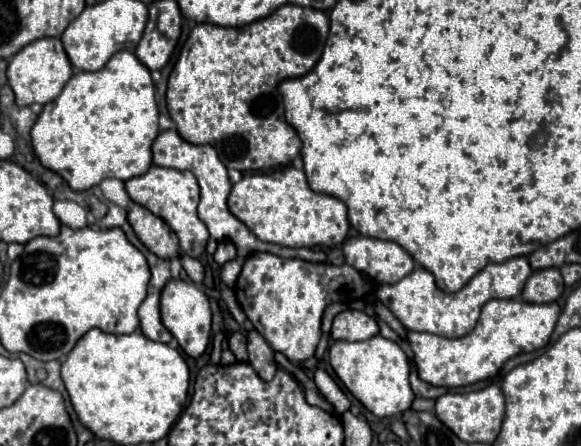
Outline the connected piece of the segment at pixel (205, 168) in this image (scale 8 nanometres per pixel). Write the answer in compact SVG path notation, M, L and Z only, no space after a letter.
M162 131L158 135L158 139L154 141L152 145L152 153L154 153L154 165L160 165L160 167L172 167L172 169L188 169L196 175L198 179L198 185L200 185L200 205L198 205L198 217L204 221L204 225L208 227L209 234L212 235L212 239L216 241L232 241L236 247L248 247L248 249L238 249L238 255L236 255L236 261L228 261L228 265L222 267L222 281L228 285L228 287L234 287L238 275L240 275L240 269L246 261L246 257L250 253L256 253L256 251L266 251L266 253L274 253L274 255L280 255L280 257L298 257L298 259L304 259L304 261L312 261L312 263L322 263L326 261L326 253L324 251L314 251L314 249L290 249L290 247L280 247L280 245L272 245L272 243L264 243L260 239L256 239L256 235L240 221L236 219L228 205L226 205L226 199L228 199L228 193L232 189L232 183L228 179L228 173L226 173L226 167L222 165L222 161L218 159L216 155L216 149L212 145L192 145L188 141L184 141L178 131Z

